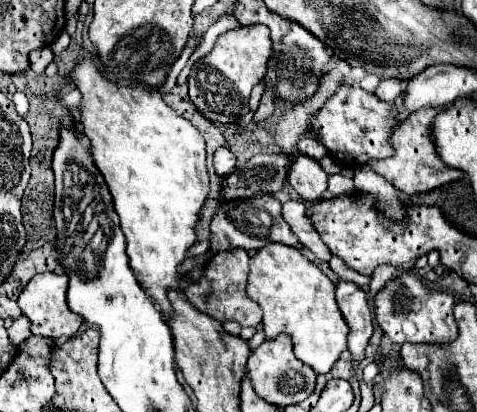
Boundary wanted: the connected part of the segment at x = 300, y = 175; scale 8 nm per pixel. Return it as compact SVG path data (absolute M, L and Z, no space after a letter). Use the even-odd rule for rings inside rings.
M298 154L296 162L290 168L288 184L306 200L306 202L320 202L324 190L328 188L328 174L320 166L318 160Z

